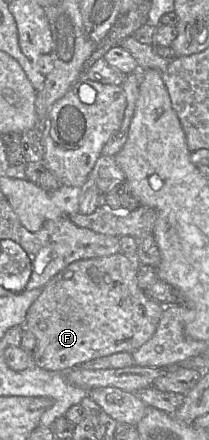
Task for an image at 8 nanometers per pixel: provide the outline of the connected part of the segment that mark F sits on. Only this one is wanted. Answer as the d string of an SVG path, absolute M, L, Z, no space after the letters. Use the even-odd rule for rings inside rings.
M116 253L114 255L79 260L71 263L58 274L56 274L43 288L41 295L34 301L29 307L24 328L31 331L36 337L36 347L33 352L33 364L37 367L54 372L66 372L81 365L82 363L109 356L120 352L132 353L140 348L147 341L149 341L156 332L157 326L163 314L164 307L158 302L147 297L138 286L137 274L135 269L135 263L133 260L129 260L124 254Z

